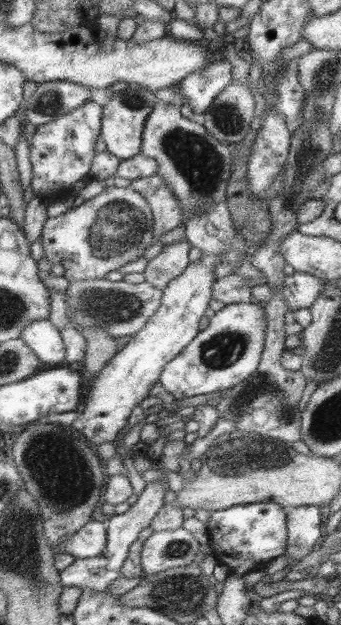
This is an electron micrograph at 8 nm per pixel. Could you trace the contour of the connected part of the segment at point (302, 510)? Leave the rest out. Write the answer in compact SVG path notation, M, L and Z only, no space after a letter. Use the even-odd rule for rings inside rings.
M318 505L295 506L286 511L287 540L283 556L288 558L287 568L314 550L321 539L321 513Z

